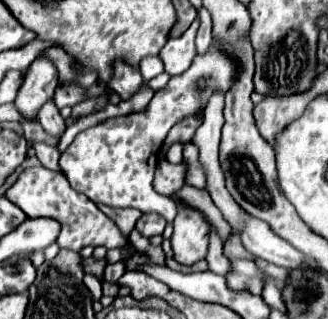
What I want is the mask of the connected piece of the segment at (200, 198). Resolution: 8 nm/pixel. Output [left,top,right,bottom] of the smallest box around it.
[172,185,231,242]

